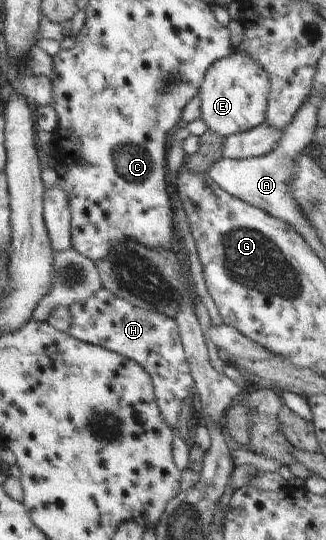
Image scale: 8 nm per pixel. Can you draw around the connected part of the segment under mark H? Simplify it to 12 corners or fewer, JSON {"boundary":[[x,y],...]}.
{"boundary":[[102,288],[77,340],[137,361],[172,432],[197,385],[177,321]]}

